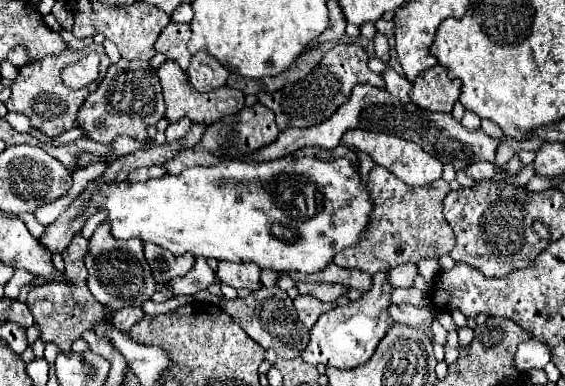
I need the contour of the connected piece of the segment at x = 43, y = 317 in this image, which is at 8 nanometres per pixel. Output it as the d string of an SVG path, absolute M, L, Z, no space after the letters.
M76 235L72 243L64 249L64 263L66 263L66 277L70 277L72 287L60 283L42 283L28 295L30 311L34 313L36 325L40 327L42 341L54 341L62 353L70 351L70 345L86 331L98 317L110 317L110 309L100 305L92 293L86 289L88 271L84 267L84 255L88 251L88 241L82 235Z

